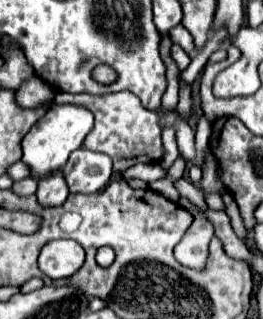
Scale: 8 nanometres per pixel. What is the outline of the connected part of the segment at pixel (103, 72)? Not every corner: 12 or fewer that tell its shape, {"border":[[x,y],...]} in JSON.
{"border":[[96,66],[94,78],[112,84],[116,78],[108,66]]}

